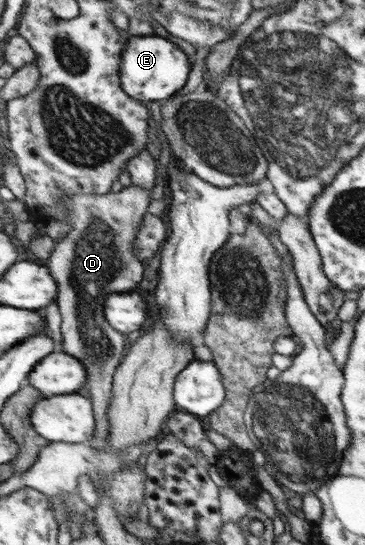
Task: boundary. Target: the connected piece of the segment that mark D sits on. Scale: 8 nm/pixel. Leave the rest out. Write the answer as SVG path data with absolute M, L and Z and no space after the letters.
M132 184L127 188L123 188L119 193L111 192L108 195L81 193L65 197L65 204L69 206L69 209L67 209L69 219L66 222L72 226L72 229L57 241L57 248L46 262L51 268L51 274L55 274L55 278L59 282L58 304L63 318L63 350L67 354L77 356L81 362L85 362L87 371L90 371L90 379L86 383L87 390L83 390L83 394L87 392L85 396L89 396L89 399L94 403L94 410L97 414L98 432L95 434L93 441L89 442L89 445L97 451L107 451L110 446L111 428L113 428L110 409L114 403L116 375L126 357L125 354L130 348L125 333L119 332L111 324L110 319L107 318L107 301L115 292L131 292L145 278L147 268L145 268L146 264L137 255L137 239L139 238L139 230L142 229L145 221L145 216L149 212L149 206L153 201L151 198L152 191L153 188L145 190L137 184Z

